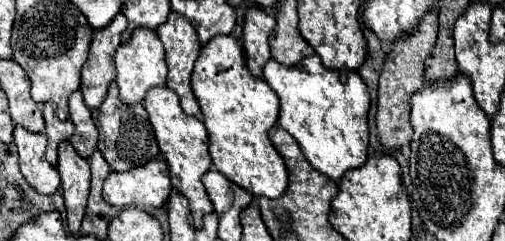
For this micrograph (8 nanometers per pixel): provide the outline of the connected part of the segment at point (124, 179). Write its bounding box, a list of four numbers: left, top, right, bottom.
[103,159,171,209]

